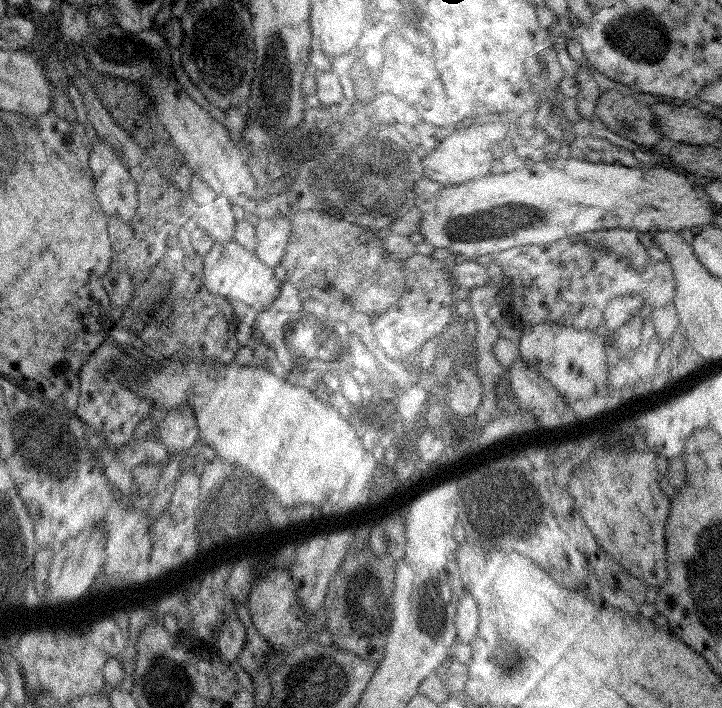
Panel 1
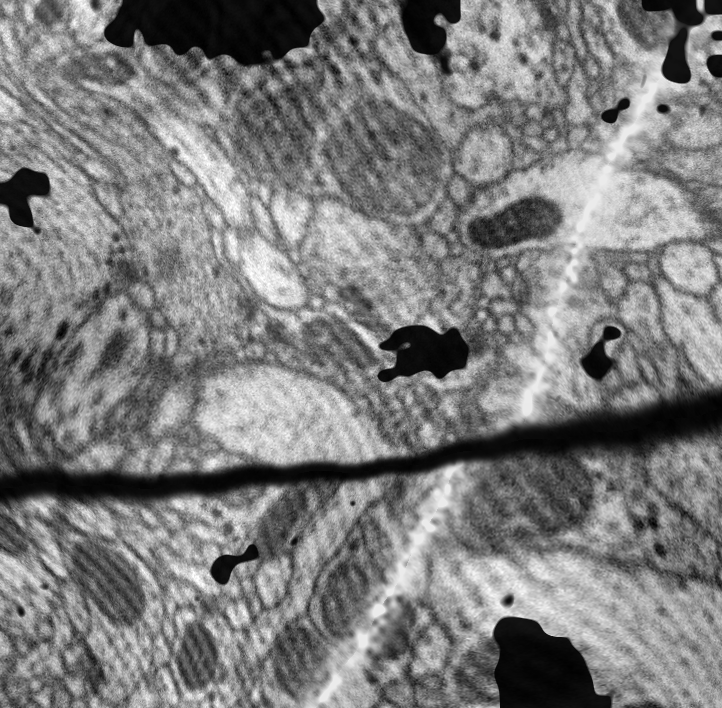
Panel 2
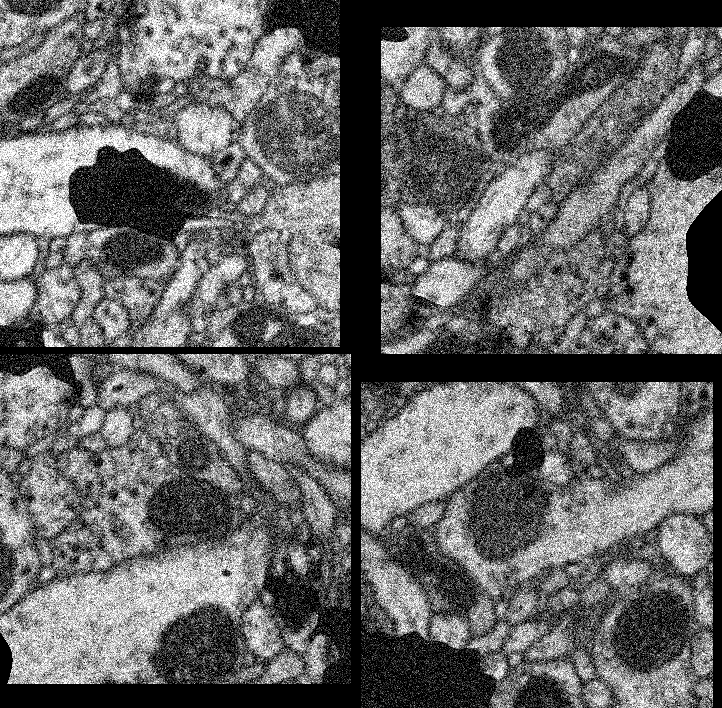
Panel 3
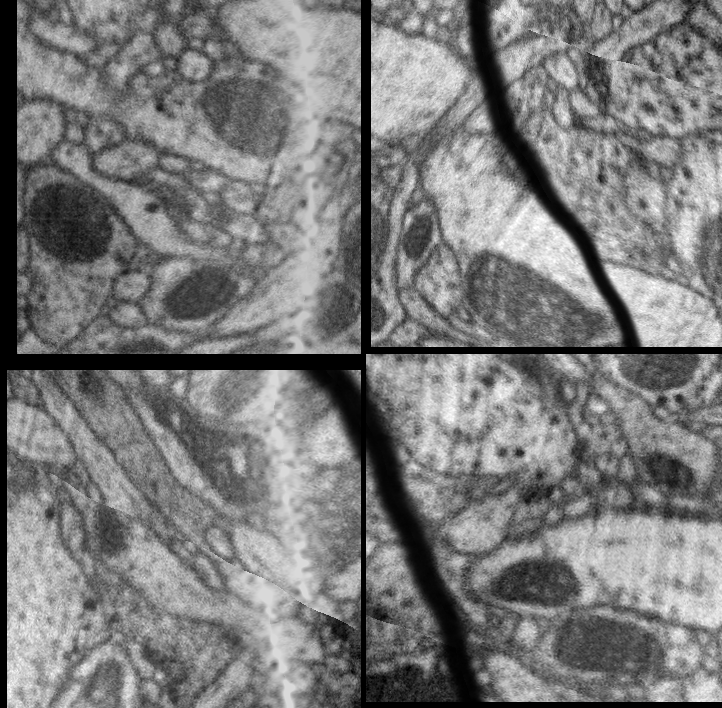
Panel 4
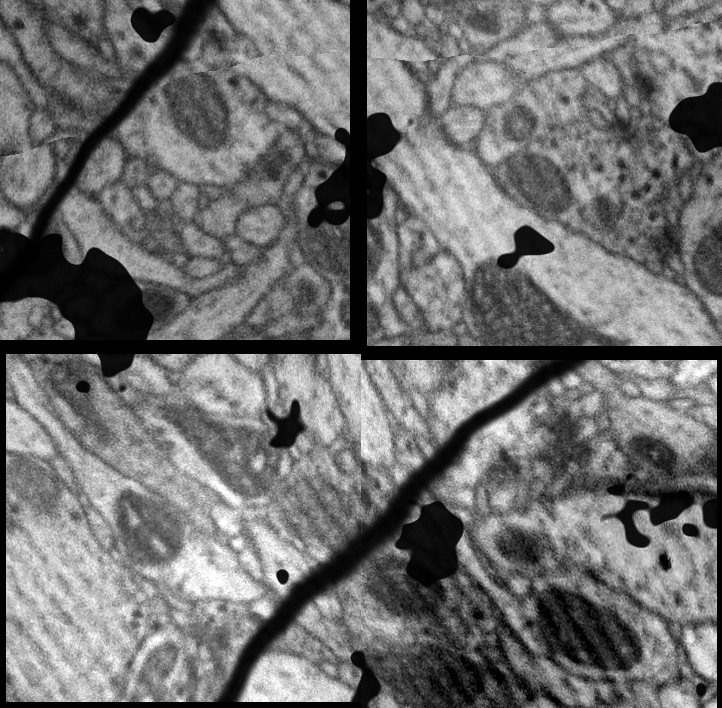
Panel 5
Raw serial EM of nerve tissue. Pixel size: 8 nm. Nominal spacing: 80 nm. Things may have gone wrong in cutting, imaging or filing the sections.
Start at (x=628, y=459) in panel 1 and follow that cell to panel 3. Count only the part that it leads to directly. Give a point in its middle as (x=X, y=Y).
(x=54, y=504)

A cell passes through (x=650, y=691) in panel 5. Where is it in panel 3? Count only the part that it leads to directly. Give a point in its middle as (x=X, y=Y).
(x=87, y=274)

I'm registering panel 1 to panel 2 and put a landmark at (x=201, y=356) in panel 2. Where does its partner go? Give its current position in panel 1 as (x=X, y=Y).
(x=198, y=372)

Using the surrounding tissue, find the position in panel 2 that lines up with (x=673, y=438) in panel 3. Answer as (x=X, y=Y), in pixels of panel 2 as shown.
(x=38, y=454)

